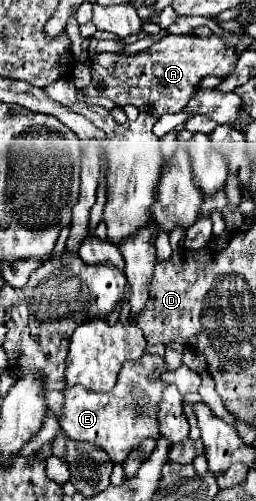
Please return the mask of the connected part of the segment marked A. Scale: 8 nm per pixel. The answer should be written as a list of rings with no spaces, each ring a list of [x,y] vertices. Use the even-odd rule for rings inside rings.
[[[215,33],[209,37],[165,35],[139,55],[97,55],[91,63],[93,81],[83,89],[83,93],[89,97],[107,97],[117,105],[135,105],[139,111],[151,111],[151,115],[177,113],[187,105],[187,99],[195,93],[195,87],[203,77],[227,77],[235,69],[237,61],[239,53],[235,45],[229,45]]]

